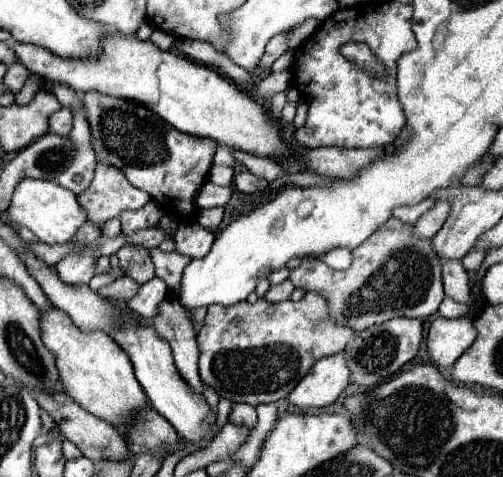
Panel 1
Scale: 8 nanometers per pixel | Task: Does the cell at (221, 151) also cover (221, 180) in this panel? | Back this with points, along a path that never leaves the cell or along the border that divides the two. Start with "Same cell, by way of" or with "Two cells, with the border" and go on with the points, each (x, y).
Two cells, with the border (213, 165), (224, 165), (228, 167), (234, 167)

